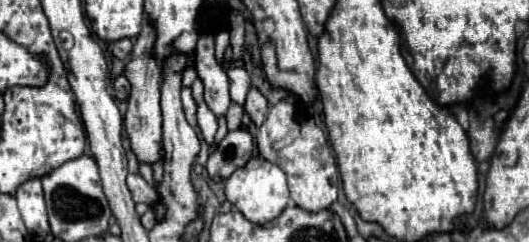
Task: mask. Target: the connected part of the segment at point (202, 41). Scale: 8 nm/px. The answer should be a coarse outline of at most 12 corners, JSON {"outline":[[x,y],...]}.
{"outline":[[201,34],[194,54],[204,102],[224,116],[232,100],[228,76],[216,62],[212,34]]}

